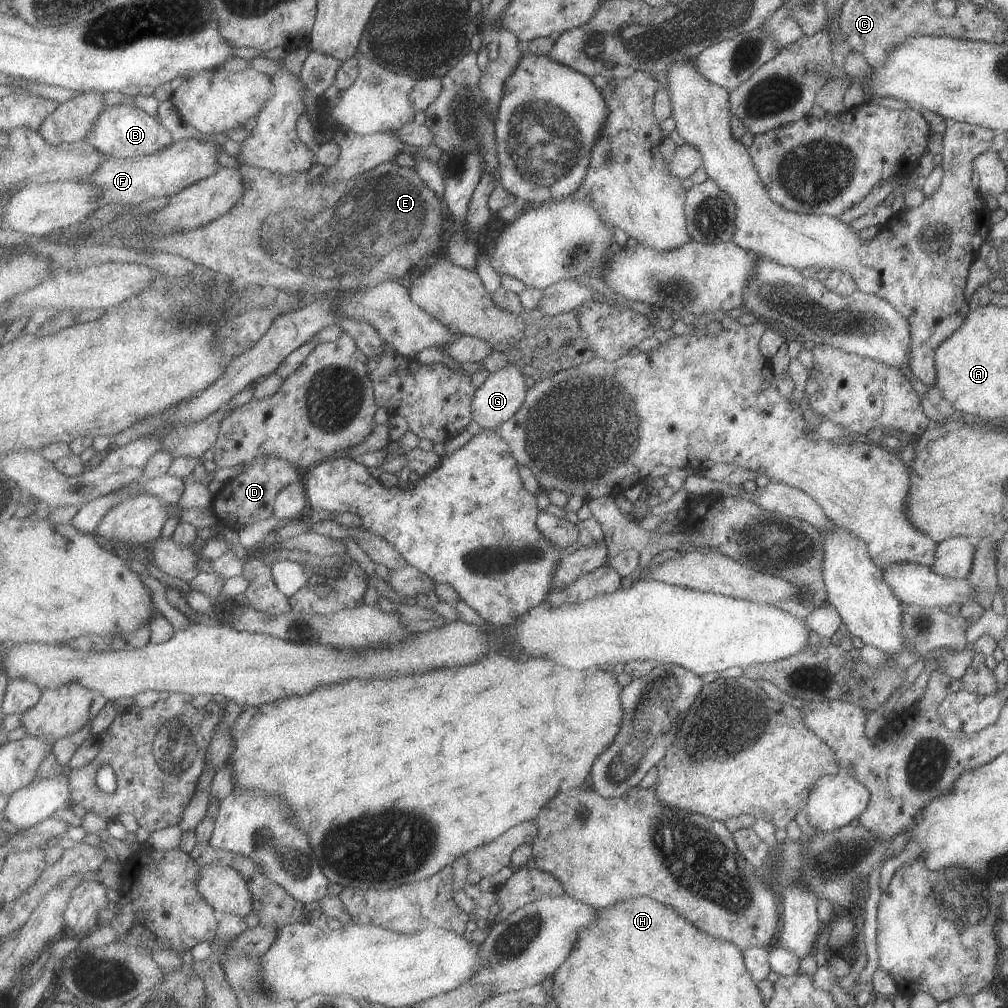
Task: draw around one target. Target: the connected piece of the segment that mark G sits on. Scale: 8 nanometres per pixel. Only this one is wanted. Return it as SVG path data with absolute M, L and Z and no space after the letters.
M512 364L498 373L492 373L488 380L478 388L473 407L475 408L475 421L484 430L497 431L512 418L515 418L520 410L523 410L531 392L527 377L518 365Z

